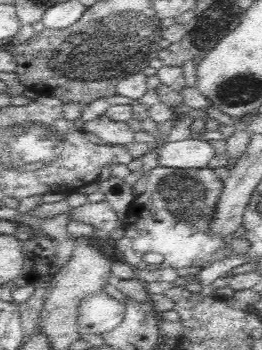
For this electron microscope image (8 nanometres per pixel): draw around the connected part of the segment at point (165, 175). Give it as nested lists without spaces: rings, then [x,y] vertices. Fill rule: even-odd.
[[[158,166],[145,176],[147,182],[146,193],[135,198],[136,209],[130,209],[126,215],[125,237],[115,241],[117,251],[124,255],[125,263],[135,270],[149,269],[180,269],[180,267],[203,266],[209,262],[226,259],[222,256],[223,250],[232,258],[231,250],[224,249],[224,242],[209,231],[215,203],[223,190],[223,183],[218,180],[213,170],[205,169],[174,169],[172,167]],[[147,253],[162,255],[162,263],[146,265],[143,257]]]

